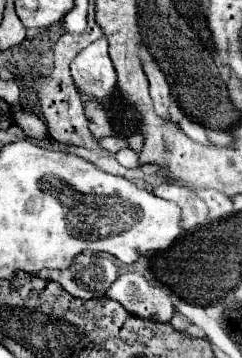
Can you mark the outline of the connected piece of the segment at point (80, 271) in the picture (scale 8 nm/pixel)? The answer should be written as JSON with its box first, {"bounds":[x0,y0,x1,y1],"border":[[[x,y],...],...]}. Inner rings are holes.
{"bounds":[36,255,116,299],"border":[[[78,255],[68,269],[42,269],[36,273],[42,281],[58,283],[66,293],[76,299],[104,297],[106,289],[116,281],[116,265],[106,257]]]}

